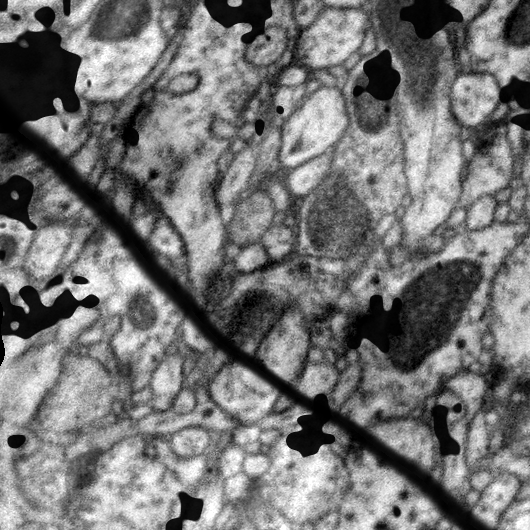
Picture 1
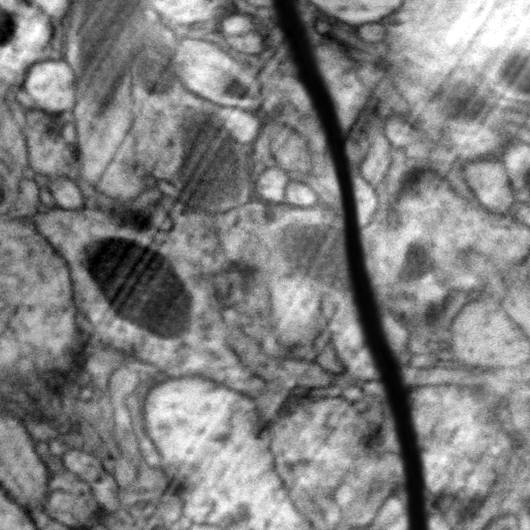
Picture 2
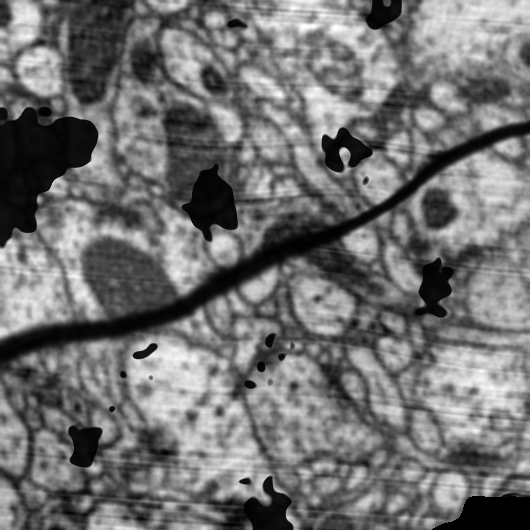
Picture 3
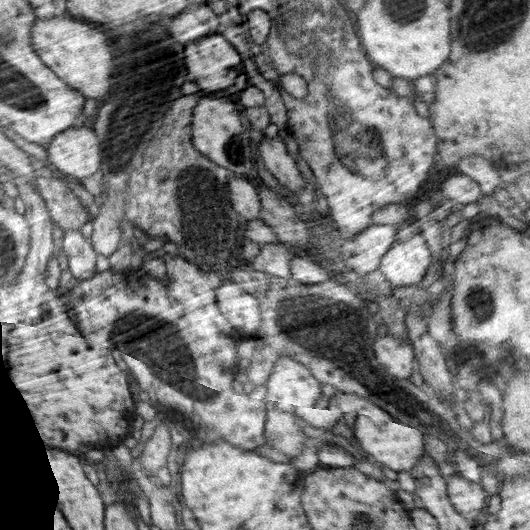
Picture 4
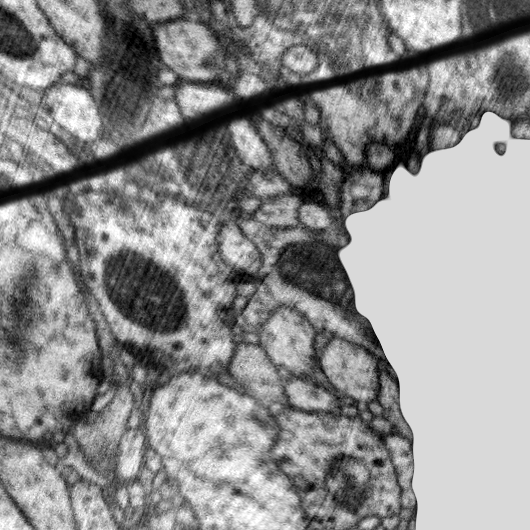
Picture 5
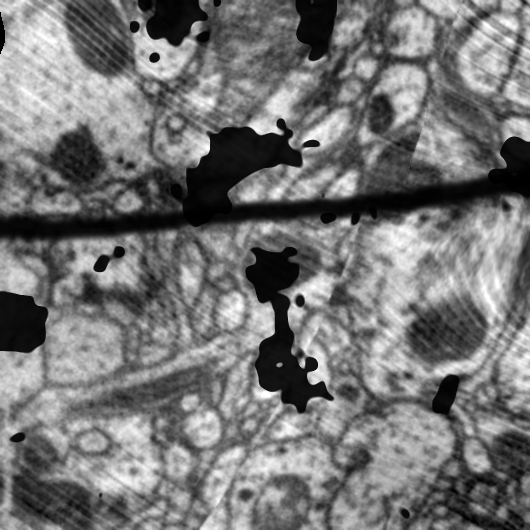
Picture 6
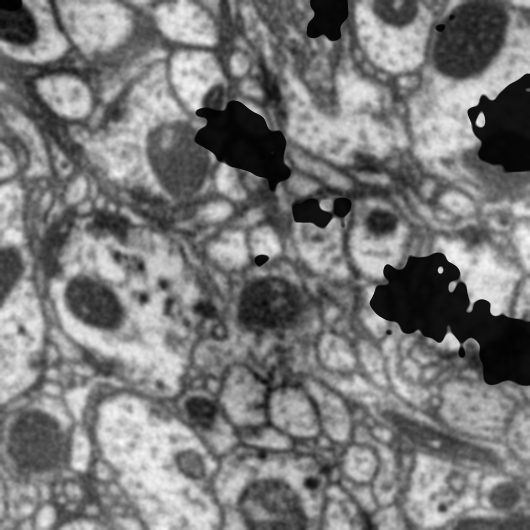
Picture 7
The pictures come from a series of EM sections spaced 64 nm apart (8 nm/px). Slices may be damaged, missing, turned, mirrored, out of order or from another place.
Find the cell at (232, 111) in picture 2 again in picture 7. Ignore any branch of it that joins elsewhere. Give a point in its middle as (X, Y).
(226, 180)

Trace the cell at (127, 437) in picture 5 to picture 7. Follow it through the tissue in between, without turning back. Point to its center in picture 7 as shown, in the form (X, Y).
(81, 443)

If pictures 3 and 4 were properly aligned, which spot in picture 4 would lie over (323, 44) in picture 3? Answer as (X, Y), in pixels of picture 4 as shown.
(349, 129)

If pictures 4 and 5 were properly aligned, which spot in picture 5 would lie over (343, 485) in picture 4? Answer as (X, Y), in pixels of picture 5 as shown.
(321, 431)

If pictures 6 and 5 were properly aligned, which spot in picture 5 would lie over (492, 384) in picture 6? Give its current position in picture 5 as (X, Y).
(105, 355)

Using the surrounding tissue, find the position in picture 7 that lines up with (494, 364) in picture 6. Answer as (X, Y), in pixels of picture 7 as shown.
(45, 321)

